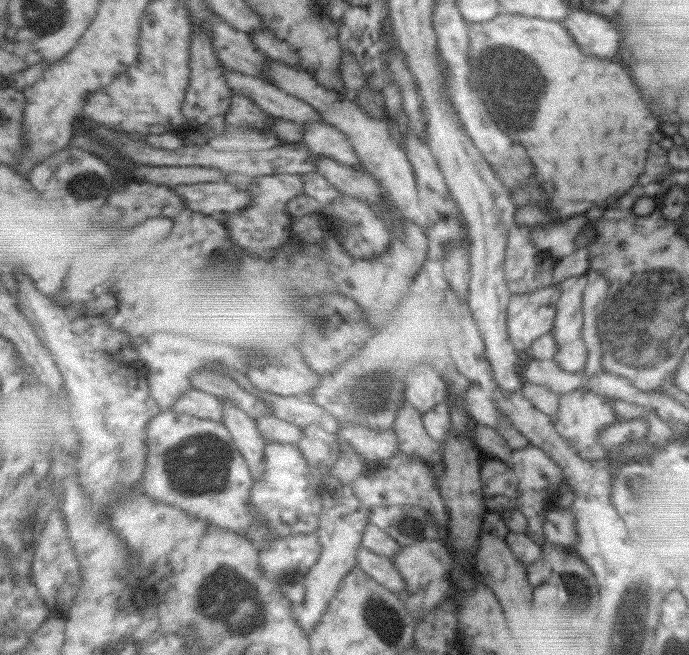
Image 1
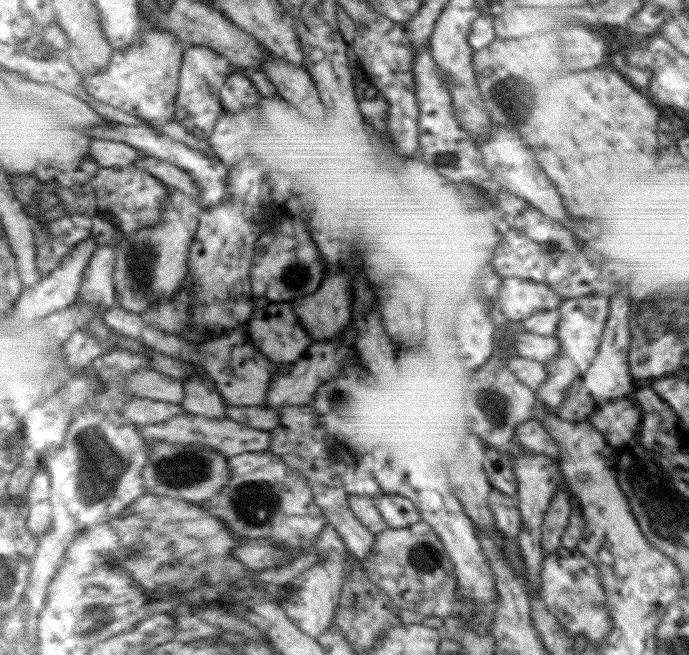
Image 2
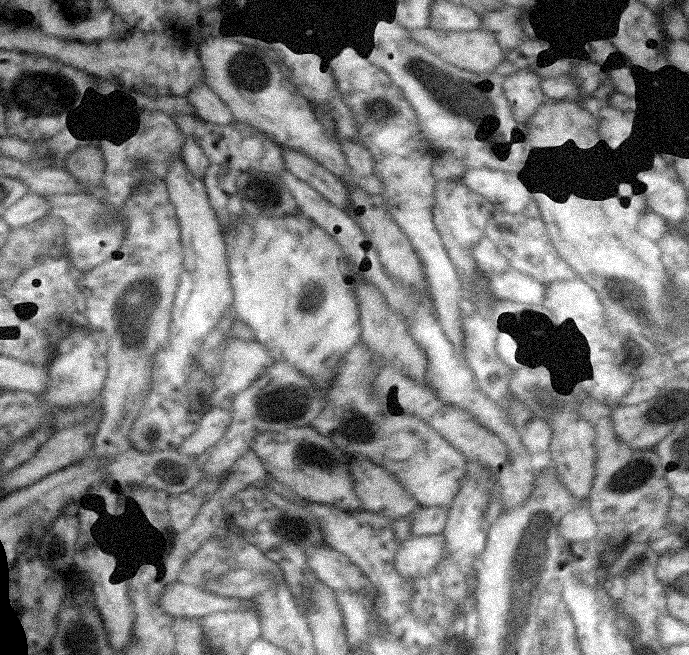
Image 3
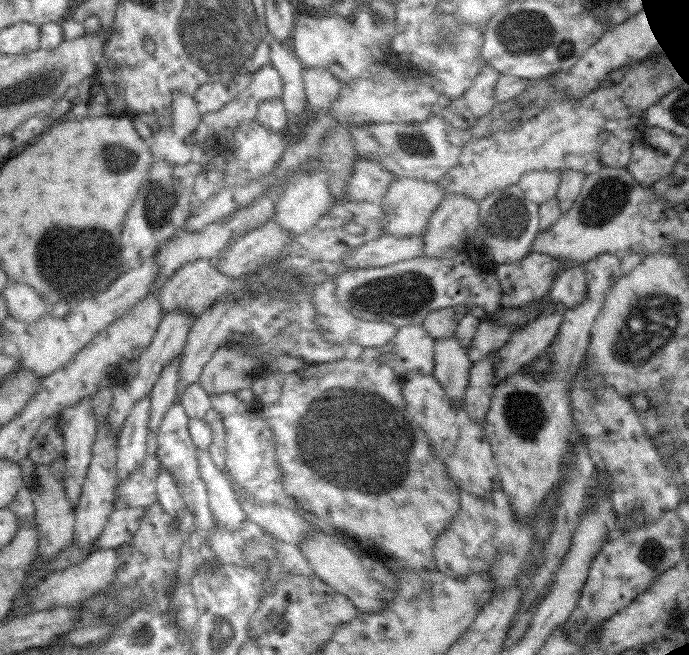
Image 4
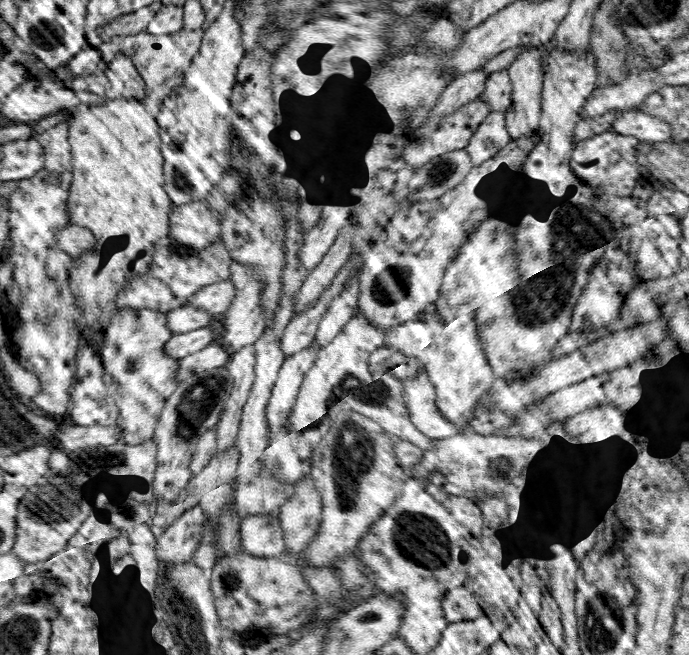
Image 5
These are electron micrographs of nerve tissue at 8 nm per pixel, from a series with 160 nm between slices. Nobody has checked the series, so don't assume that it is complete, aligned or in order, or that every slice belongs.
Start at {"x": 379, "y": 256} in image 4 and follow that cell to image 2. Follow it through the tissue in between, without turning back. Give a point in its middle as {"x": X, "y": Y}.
{"x": 403, "y": 303}

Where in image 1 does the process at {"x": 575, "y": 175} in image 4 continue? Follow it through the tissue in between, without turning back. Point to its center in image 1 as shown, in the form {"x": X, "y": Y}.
{"x": 381, "y": 569}

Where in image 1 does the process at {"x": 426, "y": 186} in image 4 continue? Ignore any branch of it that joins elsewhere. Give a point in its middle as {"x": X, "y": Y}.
{"x": 437, "y": 423}

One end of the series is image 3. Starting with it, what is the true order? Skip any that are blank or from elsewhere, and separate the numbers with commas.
3, 5, 2, 1, 4

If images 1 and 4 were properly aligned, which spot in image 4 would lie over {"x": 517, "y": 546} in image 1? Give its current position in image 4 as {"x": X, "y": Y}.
{"x": 478, "y": 116}

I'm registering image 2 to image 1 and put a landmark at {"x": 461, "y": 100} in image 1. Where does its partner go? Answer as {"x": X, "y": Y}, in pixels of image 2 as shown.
{"x": 464, "y": 124}

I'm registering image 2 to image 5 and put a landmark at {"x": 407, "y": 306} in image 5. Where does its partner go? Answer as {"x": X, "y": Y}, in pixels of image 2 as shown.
{"x": 276, "y": 300}

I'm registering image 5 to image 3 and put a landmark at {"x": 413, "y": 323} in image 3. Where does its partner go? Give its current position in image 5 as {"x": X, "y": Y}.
{"x": 303, "y": 331}

